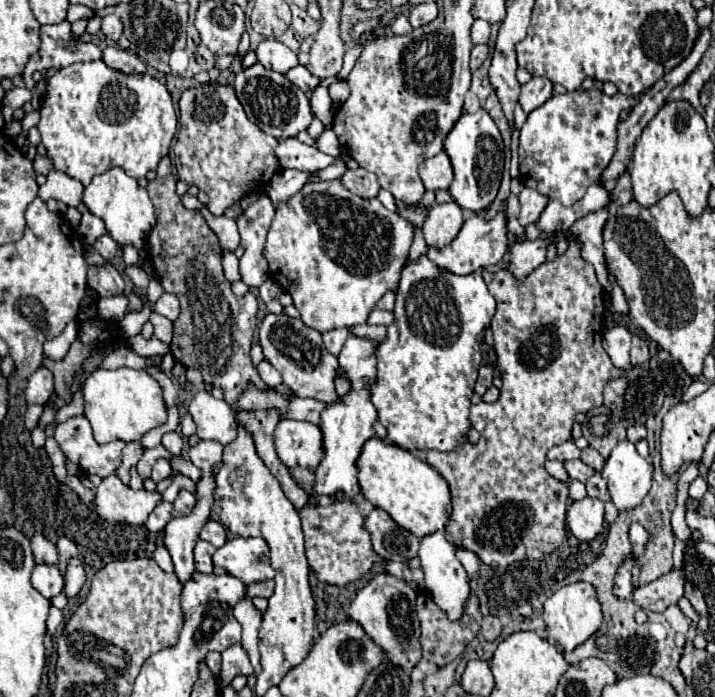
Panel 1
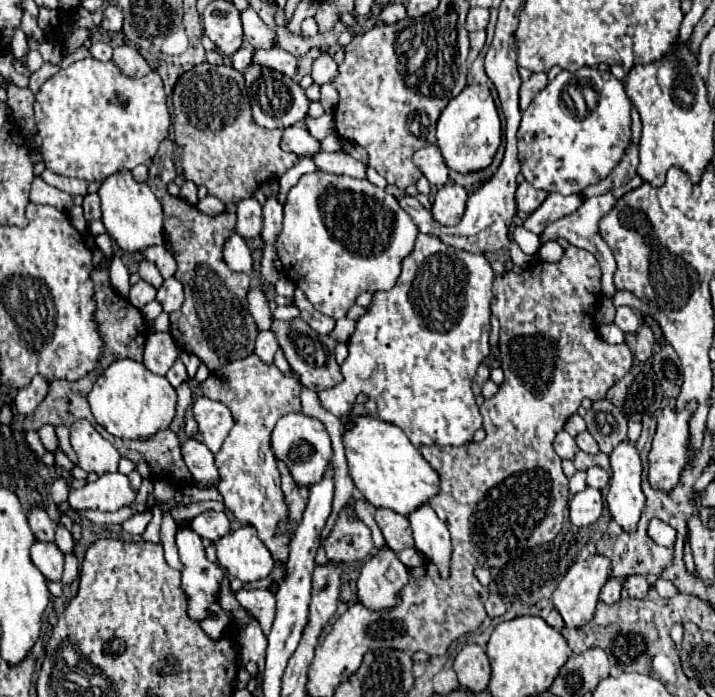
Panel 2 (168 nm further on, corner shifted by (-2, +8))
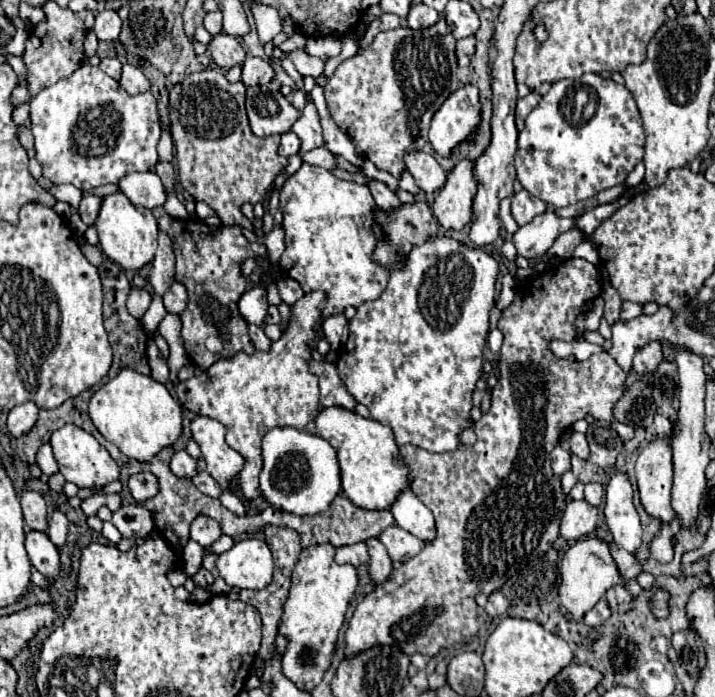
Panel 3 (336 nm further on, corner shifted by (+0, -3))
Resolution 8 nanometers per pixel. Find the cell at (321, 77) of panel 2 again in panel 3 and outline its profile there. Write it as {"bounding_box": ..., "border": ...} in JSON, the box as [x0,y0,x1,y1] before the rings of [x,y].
{"bounding_box":[286,49,324,77],"border":[[[304,49],[286,53],[286,57],[298,65],[298,71],[300,71],[304,77],[318,77],[318,75],[322,75],[322,71],[324,71],[324,61],[318,59],[318,57],[310,57],[308,53],[304,53]]]}

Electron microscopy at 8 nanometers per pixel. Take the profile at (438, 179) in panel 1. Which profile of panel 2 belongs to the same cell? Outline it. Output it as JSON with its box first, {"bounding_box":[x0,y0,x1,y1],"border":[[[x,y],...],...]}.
{"bounding_box":[414,146,448,188],"border":[[[426,146],[414,152],[414,164],[422,170],[428,182],[436,188],[442,188],[448,182],[448,166],[442,158],[438,146]]]}

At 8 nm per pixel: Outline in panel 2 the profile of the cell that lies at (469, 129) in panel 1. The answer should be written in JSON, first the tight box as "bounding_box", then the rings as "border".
{"bounding_box":[436,86,502,174],"border":[[[468,86],[460,92],[460,96],[452,98],[438,120],[436,138],[448,168],[456,170],[458,174],[470,174],[488,168],[502,140],[502,126],[490,90],[486,86]]]}

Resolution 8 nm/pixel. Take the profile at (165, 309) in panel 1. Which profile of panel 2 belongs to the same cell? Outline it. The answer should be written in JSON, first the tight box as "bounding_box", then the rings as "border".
{"bounding_box":[156,278,184,312],"border":[[[168,278],[164,280],[164,284],[158,288],[158,296],[156,300],[160,302],[160,306],[164,308],[164,312],[174,312],[182,306],[184,302],[184,294],[182,294],[182,284],[176,278]]]}

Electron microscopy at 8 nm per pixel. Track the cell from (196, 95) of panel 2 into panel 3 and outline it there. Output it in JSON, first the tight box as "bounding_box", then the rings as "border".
{"bounding_box":[170,67,288,232],"border":[[[206,67],[198,73],[188,75],[182,83],[174,85],[170,91],[170,131],[176,145],[176,159],[178,159],[178,173],[182,187],[196,199],[208,203],[220,217],[222,225],[242,225],[244,229],[254,232],[254,226],[242,211],[242,203],[256,205],[264,199],[266,191],[272,187],[276,175],[288,165],[288,159],[278,155],[280,135],[270,137],[256,137],[250,131],[248,117],[244,111],[244,83],[228,83],[218,67]]]}

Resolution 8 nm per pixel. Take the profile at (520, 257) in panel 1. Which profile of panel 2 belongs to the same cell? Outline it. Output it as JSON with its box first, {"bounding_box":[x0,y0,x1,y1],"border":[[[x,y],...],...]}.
{"bounding_box":[540,176,642,298],"border":[[[634,176],[630,182],[626,182],[626,184],[620,186],[620,188],[612,188],[612,190],[608,190],[606,194],[600,194],[600,196],[594,196],[594,198],[584,200],[584,204],[582,204],[576,212],[572,212],[572,214],[568,214],[568,216],[564,216],[564,218],[560,218],[560,220],[548,224],[548,226],[544,228],[544,232],[540,234],[540,242],[542,242],[542,244],[546,244],[546,242],[550,242],[550,240],[566,238],[572,246],[578,246],[578,248],[588,250],[590,254],[594,254],[596,260],[598,260],[598,264],[600,264],[600,268],[602,268],[602,296],[606,296],[606,298],[612,298],[612,294],[614,294],[614,290],[616,290],[616,288],[614,288],[614,282],[612,282],[612,276],[614,276],[614,270],[616,270],[616,260],[614,260],[612,250],[608,248],[608,244],[606,244],[606,242],[600,238],[600,234],[598,234],[598,222],[600,222],[602,216],[606,216],[606,214],[612,210],[612,206],[616,204],[616,200],[618,200],[620,196],[624,196],[626,192],[638,188],[640,184],[642,184],[640,176]]]}

